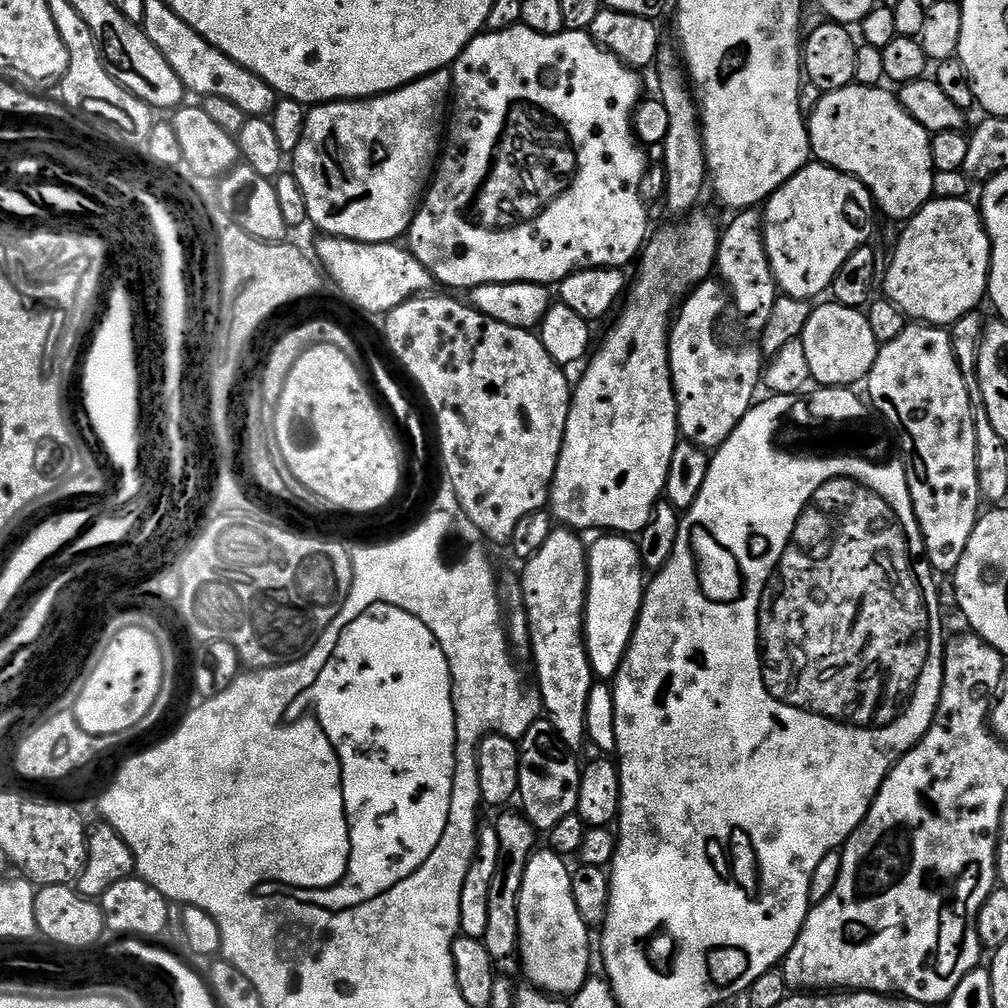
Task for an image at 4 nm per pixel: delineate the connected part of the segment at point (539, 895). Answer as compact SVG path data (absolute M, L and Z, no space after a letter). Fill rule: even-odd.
M551 850L533 852L526 866L526 874L522 874L522 890L518 894L518 930L518 961L524 967L524 976L528 979L525 981L531 987L561 998L572 998L582 990L583 984L589 980L588 967L592 960L594 964L594 948L588 945L590 929L586 922L582 922L582 914L578 914L578 906L574 902L572 874L565 857Z

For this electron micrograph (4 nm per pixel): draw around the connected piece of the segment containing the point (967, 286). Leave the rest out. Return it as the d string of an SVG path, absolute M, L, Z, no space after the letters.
M933 198L925 204L922 210L918 210L916 216L913 216L911 220L903 225L904 233L896 240L896 249L893 250L892 261L888 264L888 273L885 276L883 273L882 284L884 280L883 295L891 304L898 306L898 310L903 312L909 321L947 329L949 326L957 324L966 314L976 312L980 303L985 303L988 294L988 275L992 265L992 247L990 246L988 232L984 228L984 219L980 217L980 209L973 201L972 204L970 201L971 199L968 198L962 200L937 200Z

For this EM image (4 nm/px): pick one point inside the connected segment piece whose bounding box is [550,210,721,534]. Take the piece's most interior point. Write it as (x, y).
(621, 432)

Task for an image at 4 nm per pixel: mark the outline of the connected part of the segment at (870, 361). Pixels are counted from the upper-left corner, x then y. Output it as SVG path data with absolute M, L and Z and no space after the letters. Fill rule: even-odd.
M835 302L813 307L810 322L802 337L811 379L826 388L846 388L867 381L882 345L870 330L867 315L859 308L847 308Z

